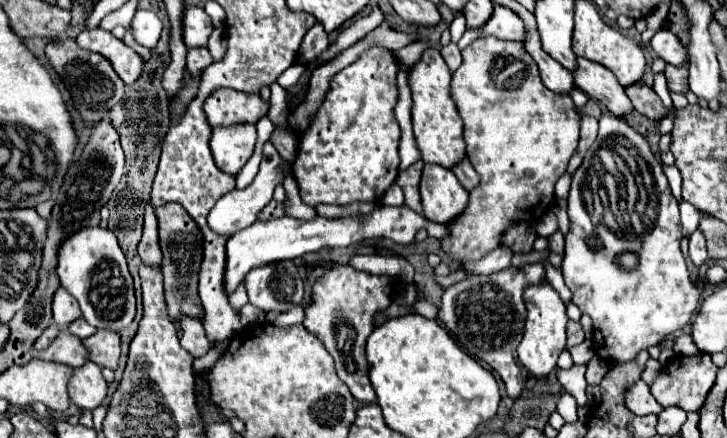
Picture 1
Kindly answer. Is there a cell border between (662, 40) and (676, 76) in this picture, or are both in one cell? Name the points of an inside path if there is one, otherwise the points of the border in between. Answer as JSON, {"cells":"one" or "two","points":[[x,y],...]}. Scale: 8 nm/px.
{"cells":"two","points":[[666,64],[681,66],[689,61]]}

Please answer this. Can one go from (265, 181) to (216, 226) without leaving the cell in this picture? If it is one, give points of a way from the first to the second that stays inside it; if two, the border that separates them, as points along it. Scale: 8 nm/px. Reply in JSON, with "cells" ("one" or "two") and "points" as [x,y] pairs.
{"cells":"one","points":[[252,203]]}

